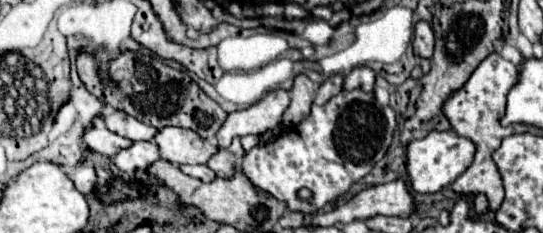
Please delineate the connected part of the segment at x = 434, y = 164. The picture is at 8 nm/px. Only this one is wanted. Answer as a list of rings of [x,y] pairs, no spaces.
[[[430,131],[424,139],[412,139],[406,147],[406,173],[416,193],[436,193],[448,187],[460,173],[464,173],[474,159],[474,143],[456,135],[454,131]]]

